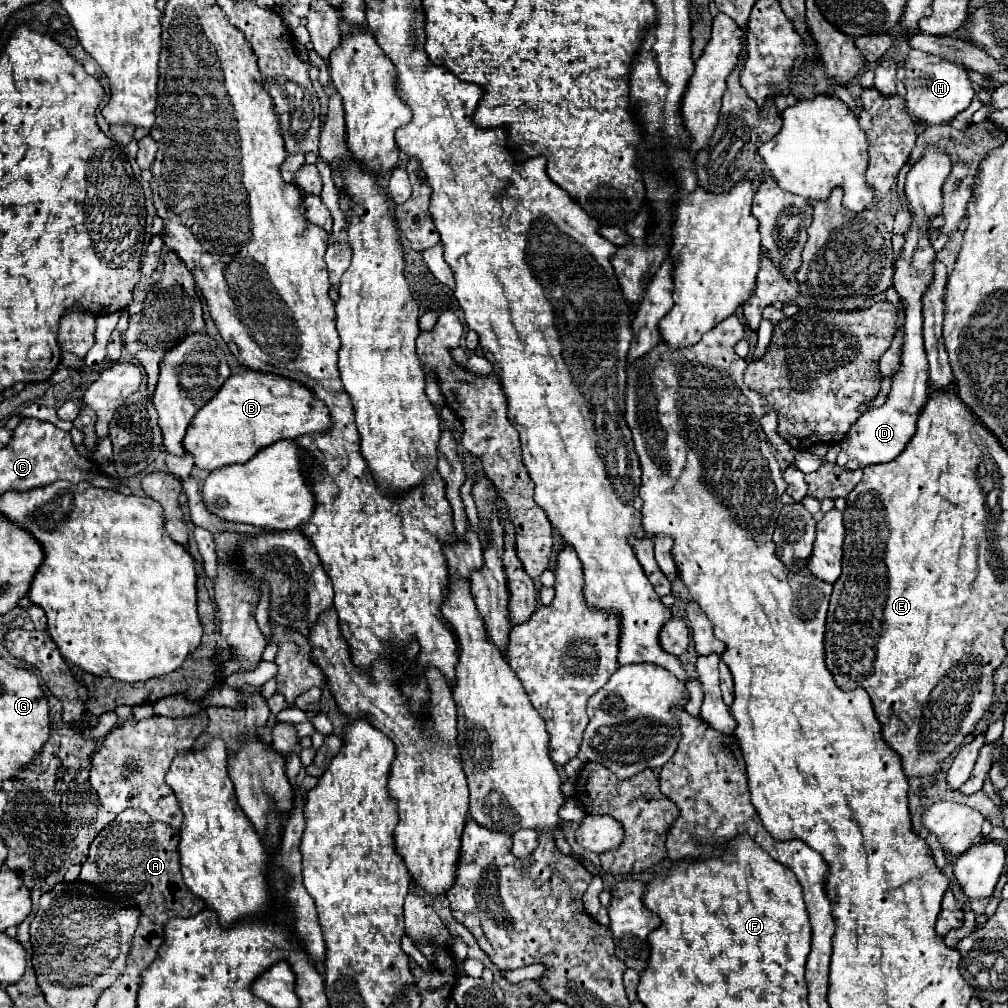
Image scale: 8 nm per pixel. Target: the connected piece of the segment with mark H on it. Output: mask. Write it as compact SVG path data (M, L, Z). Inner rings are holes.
M912 49L908 59L904 61L904 67L906 67L906 79L904 79L906 109L908 109L908 115L914 121L922 123L924 127L950 123L958 113L968 109L968 105L972 103L974 89L970 85L964 65Z

